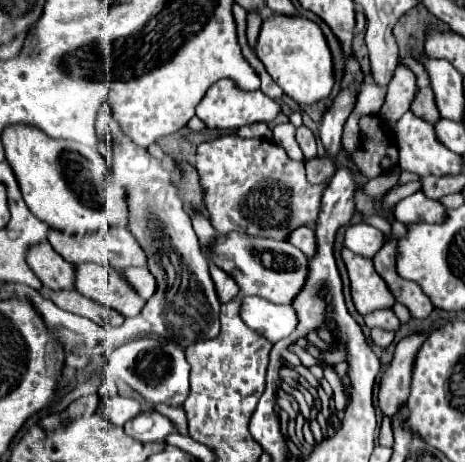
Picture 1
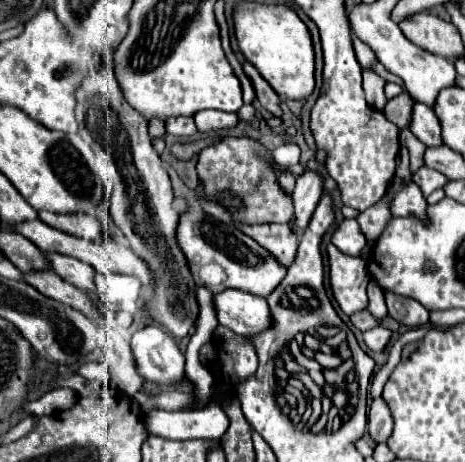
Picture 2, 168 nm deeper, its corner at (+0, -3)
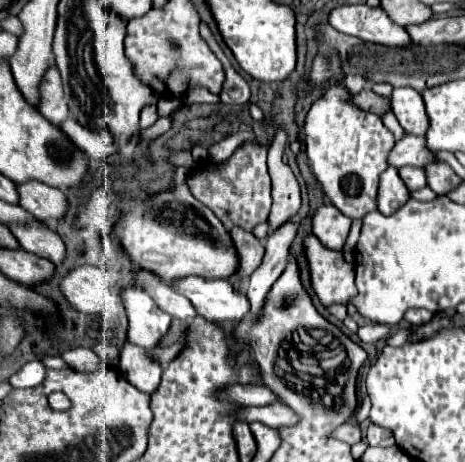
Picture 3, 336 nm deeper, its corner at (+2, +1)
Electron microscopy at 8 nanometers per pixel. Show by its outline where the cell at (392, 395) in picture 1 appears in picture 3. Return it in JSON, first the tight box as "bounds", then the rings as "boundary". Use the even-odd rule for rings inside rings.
{"bounds":[367,422,395,446],"boundary":[[[371,422],[367,428],[367,444],[369,446],[393,446],[395,444],[393,432]]]}

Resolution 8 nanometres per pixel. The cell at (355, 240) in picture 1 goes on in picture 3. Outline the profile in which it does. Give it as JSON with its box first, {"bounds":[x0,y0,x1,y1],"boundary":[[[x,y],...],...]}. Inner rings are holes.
{"bounds":[313,204,351,250],"boundary":[[[325,204],[313,216],[313,234],[321,240],[323,246],[331,250],[343,250],[349,236],[351,218],[343,216],[335,206]]]}

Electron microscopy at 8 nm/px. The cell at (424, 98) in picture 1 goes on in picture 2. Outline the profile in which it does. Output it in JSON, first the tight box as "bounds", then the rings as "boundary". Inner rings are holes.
{"bounds":[383,92,413,128],"boundary":[[[403,92],[403,94],[387,100],[387,104],[383,108],[383,114],[387,116],[387,120],[397,124],[399,128],[405,128],[411,120],[411,110],[413,110],[413,100],[407,92]]]}

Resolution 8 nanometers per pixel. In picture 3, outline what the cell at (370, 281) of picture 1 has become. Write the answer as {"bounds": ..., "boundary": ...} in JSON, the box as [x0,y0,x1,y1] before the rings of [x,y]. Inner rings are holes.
{"bounds":[305,236,357,306],"boundary":[[[307,236],[305,248],[311,270],[311,284],[323,306],[347,304],[357,296],[355,272],[353,266],[345,262],[343,252],[325,248],[317,236]]]}

